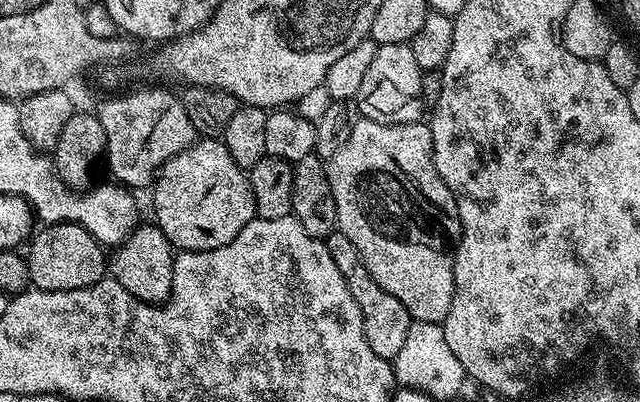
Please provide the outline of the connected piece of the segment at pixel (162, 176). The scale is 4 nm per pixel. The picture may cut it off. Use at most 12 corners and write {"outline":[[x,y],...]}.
{"outline":[[219,137],[159,166],[154,226],[179,251],[229,245],[256,218]]}

